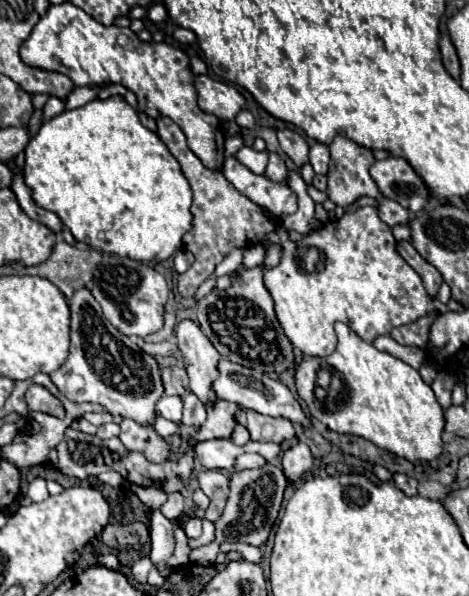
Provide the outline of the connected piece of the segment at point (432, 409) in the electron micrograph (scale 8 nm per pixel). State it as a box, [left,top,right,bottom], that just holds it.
[294,323,444,461]

